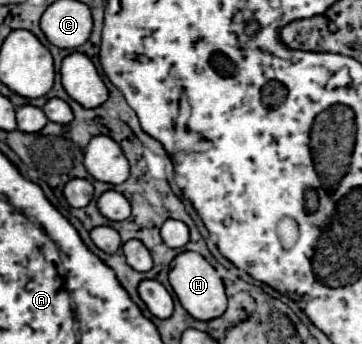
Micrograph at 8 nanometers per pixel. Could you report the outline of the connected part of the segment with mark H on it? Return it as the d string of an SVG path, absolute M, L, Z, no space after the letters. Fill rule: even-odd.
M181 252L173 258L171 270L169 270L169 284L173 292L177 294L181 306L197 320L213 320L219 318L227 308L227 296L223 282L215 268L197 252Z

